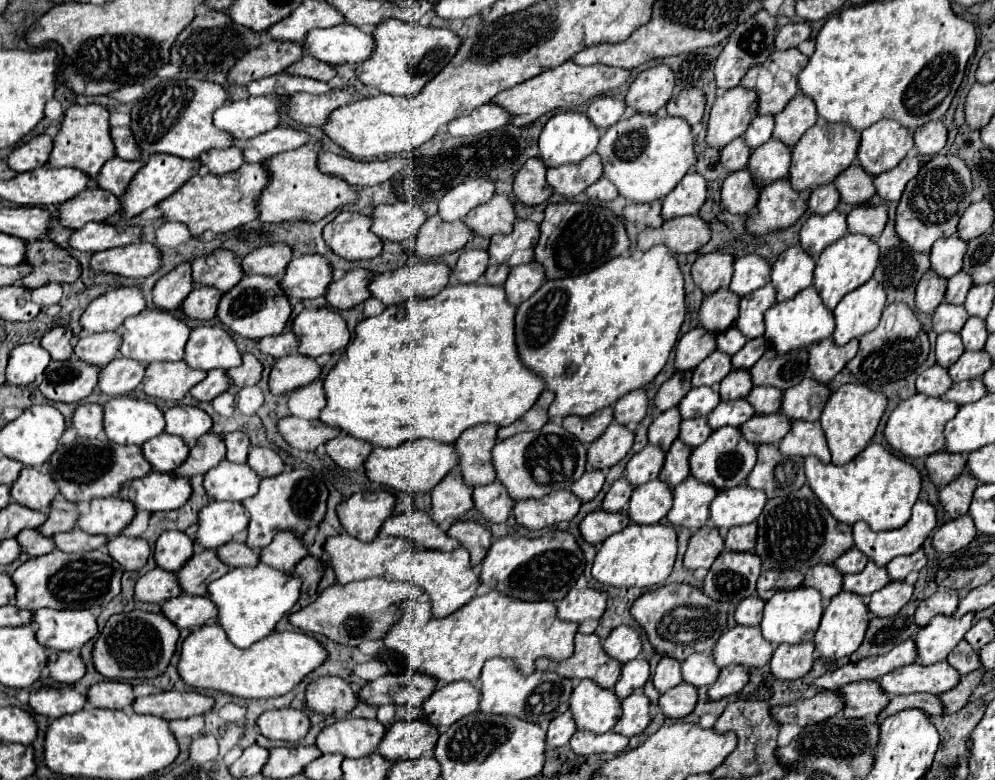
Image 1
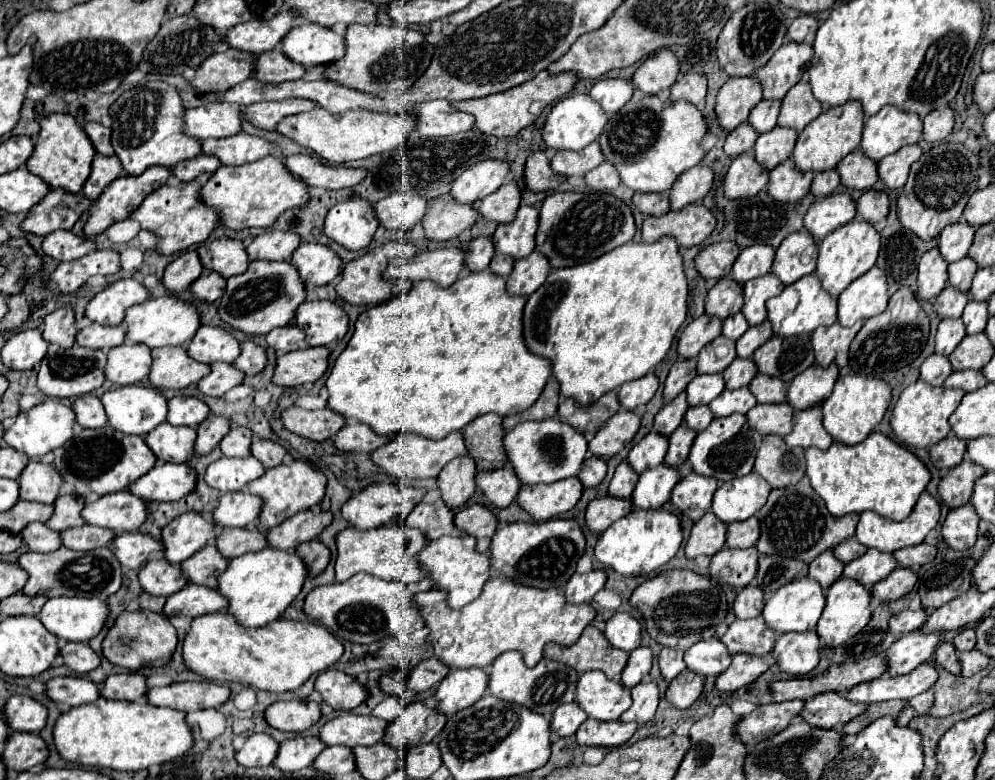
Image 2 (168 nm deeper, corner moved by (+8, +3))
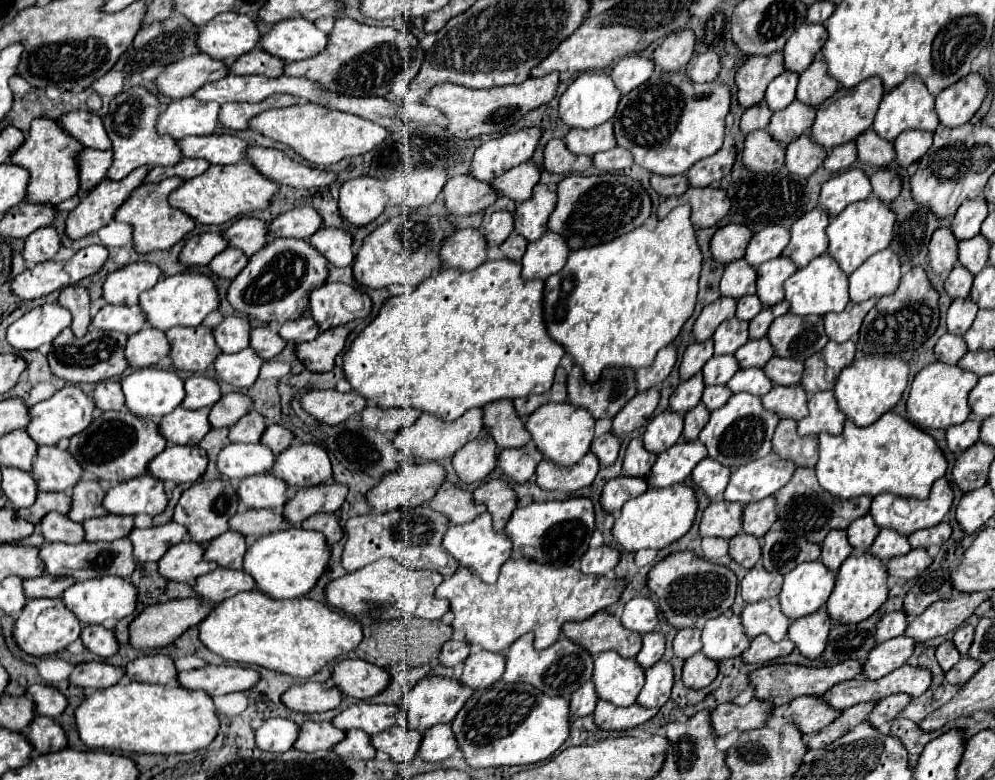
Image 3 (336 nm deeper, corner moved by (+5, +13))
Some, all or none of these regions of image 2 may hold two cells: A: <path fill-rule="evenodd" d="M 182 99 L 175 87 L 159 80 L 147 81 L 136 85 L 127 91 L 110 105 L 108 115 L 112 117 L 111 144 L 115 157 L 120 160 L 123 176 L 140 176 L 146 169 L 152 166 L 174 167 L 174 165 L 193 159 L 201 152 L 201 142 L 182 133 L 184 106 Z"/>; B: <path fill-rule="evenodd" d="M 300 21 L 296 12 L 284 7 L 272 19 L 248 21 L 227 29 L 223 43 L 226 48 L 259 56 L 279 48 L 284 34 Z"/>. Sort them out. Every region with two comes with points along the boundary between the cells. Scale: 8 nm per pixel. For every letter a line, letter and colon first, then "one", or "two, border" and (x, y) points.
A: one
B: one

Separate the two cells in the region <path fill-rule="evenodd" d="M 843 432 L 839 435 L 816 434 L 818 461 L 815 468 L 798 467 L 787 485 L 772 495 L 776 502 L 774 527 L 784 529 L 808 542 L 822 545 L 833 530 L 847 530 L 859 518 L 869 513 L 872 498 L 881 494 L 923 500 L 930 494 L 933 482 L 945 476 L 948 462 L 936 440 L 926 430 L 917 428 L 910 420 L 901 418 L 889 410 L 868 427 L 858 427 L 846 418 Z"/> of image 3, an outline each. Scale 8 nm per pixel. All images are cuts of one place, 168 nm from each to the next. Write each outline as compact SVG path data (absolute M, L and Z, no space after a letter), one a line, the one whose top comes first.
M889 410L868 427L858 427L846 418L839 435L816 434L818 461L816 479L828 494L839 499L893 494L896 497L923 500L933 482L945 476L948 462L936 440L926 430Z
M804 467L796 468L789 483L772 496L776 502L774 527L784 529L817 545L823 544L823 540L827 538L830 531L847 530L851 523L867 515L872 502L870 496L843 500L828 494L828 491L824 491L816 479L816 469Z

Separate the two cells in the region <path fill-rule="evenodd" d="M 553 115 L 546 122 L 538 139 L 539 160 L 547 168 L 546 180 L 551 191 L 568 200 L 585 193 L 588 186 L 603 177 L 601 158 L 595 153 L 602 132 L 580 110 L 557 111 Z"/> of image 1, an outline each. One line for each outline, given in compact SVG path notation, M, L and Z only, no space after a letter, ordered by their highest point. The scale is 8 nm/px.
M580 110L557 111L553 115L538 139L539 160L547 169L578 163L595 153L602 132L587 120L586 113Z
M593 153L581 162L556 166L547 169L546 180L551 191L566 200L572 196L585 193L588 186L603 177L600 156Z

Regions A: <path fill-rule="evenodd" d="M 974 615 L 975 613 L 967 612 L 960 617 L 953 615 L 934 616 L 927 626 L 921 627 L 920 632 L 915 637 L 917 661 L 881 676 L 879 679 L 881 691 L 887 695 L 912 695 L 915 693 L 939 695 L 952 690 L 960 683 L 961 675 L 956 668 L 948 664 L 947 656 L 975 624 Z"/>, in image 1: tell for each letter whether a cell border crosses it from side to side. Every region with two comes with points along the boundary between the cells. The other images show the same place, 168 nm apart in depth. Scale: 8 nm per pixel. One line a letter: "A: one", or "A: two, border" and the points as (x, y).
A: two, border (946, 661), (935, 661), (928, 664), (916, 662)

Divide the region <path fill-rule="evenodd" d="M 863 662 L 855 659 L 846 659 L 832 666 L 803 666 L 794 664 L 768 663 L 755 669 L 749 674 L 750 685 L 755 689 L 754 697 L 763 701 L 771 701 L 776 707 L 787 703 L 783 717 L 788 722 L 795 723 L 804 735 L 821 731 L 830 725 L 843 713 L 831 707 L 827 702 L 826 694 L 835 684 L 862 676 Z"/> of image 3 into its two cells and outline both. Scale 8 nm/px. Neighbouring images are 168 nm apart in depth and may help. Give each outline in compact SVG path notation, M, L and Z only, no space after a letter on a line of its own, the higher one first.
M846 659L832 666L803 666L794 664L768 663L755 669L749 674L750 685L755 689L754 697L763 701L771 701L776 707L803 695L826 696L835 684L862 676L863 662L855 659Z
M803 695L791 700L784 712L783 717L808 737L833 723L843 710L831 707L826 696Z

